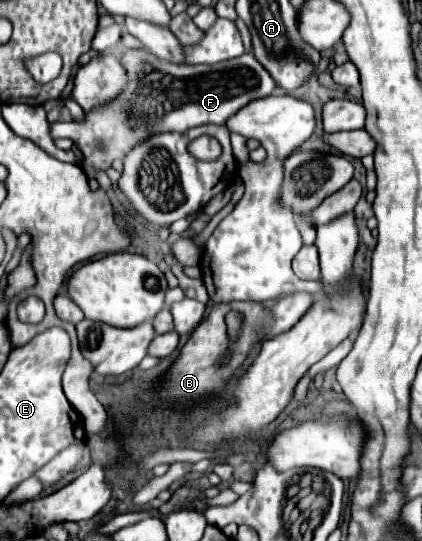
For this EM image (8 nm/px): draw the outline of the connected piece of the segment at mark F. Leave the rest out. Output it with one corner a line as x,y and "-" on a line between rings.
139,47
123,51
121,65
127,69
127,85
115,101
85,113
83,121
51,125
53,137
69,137
81,149
83,169
91,179
95,169
109,169
115,159
123,159
151,133
183,133
207,123
223,125
243,105
267,97
275,89
273,77
249,53
215,65
173,65

